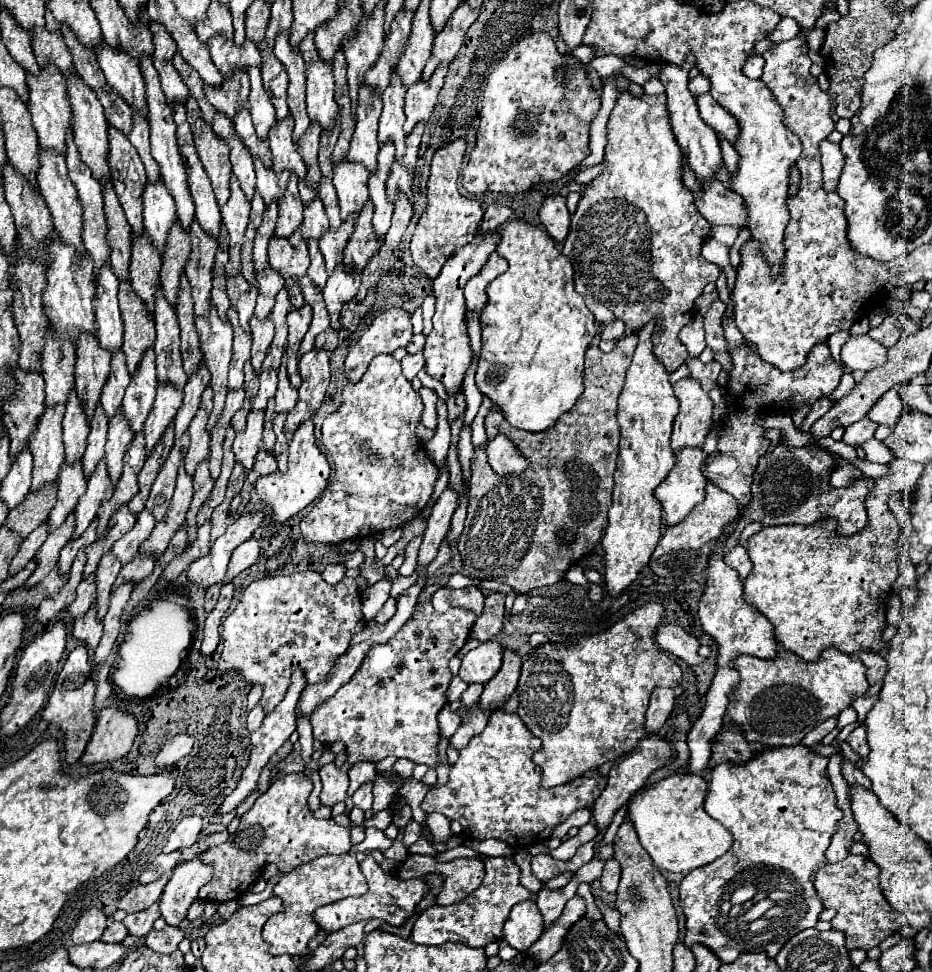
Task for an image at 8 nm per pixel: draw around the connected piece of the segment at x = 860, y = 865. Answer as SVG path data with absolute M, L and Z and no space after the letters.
M852 854L836 864L826 864L816 872L816 892L822 898L824 906L836 910L836 916L832 918L832 928L844 932L848 950L870 950L906 922L904 914L896 912L892 904L888 904L888 900L884 898L878 880L879 872L878 866L868 857Z

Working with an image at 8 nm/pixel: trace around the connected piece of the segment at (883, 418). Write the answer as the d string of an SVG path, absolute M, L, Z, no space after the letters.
M890 388L888 392L884 392L884 396L880 396L880 400L876 400L876 404L870 408L868 418L874 420L876 424L886 424L890 428L894 428L894 424L898 422L900 414L904 410L904 402L900 398L900 394Z

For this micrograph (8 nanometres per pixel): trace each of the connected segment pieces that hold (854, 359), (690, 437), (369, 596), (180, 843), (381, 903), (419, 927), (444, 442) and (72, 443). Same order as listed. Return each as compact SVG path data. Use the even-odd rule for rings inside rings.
M850 334L850 338L842 344L840 358L848 366L848 370L866 372L866 370L878 368L886 362L886 348L880 342L872 340L870 336Z
M690 376L678 380L674 390L676 398L680 400L680 414L674 418L670 448L674 454L678 454L684 446L704 444L712 418L712 400Z
M382 579L380 582L376 582L372 588L366 588L366 592L362 594L362 614L368 622L376 616L376 612L382 608L382 604L390 598L390 586L392 586L390 580Z
M188 816L188 818L182 818L180 824L172 830L166 846L164 846L164 852L172 852L172 850L182 850L182 848L188 848L192 846L198 836L200 836L200 830L202 830L204 822L200 816Z
M366 856L360 862L360 870L362 870L362 874L366 876L366 882L368 882L368 892L364 896L360 896L360 898L346 898L346 900L340 900L340 902L322 906L322 908L318 908L314 912L316 924L320 924L320 930L324 930L326 934L332 934L336 930L342 930L344 926L350 926L354 922L372 920L372 918L384 920L386 924L400 928L414 914L418 902L422 900L422 896L428 890L426 884L424 884L424 880L420 880L420 878L402 882L396 876L392 876L388 872L382 872L382 868L378 866L378 862L372 856Z
M484 858L486 876L482 884L464 900L452 906L432 906L424 910L412 926L410 940L416 944L438 946L446 942L462 942L472 948L482 948L488 942L502 942L502 926L514 904L530 898L530 890L520 884L520 866L512 858Z
M444 400L436 404L438 425L433 438L425 445L424 450L436 466L447 467L447 454L451 443L451 430L448 423L447 405Z
M72 390L72 396L68 396L66 414L62 418L62 440L66 448L68 462L76 462L82 458L86 450L86 438L88 438L88 418L84 416L84 408L80 408L80 400L76 396L76 390Z

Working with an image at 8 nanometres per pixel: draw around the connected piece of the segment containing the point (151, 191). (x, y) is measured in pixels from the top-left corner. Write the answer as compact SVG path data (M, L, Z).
M160 178L156 182L146 180L144 192L142 192L142 204L144 204L144 210L142 210L144 228L152 236L160 252L164 252L168 230L176 220L176 206L174 206L172 194L168 192L168 188L164 188L164 182Z

